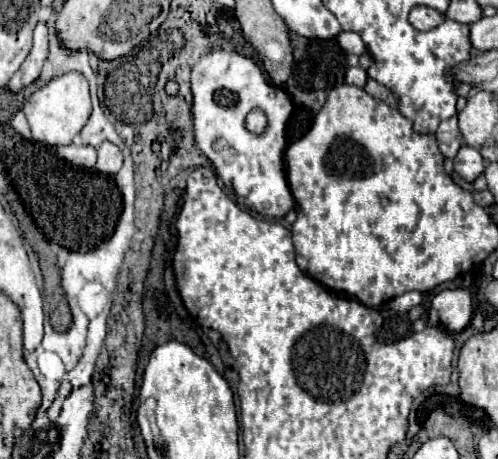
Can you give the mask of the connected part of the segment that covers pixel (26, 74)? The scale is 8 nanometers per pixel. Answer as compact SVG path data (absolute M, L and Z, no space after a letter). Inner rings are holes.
M38 22L34 28L32 52L28 54L28 58L24 60L20 70L10 78L8 88L12 92L18 92L18 90L26 88L28 84L32 84L40 76L40 70L42 70L46 58L48 58L48 28L46 28L46 22Z

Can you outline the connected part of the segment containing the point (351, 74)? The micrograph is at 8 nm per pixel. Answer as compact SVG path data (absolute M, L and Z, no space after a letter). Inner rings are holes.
M356 66L356 68L350 68L348 72L346 72L345 81L346 84L352 84L352 86L364 86L366 84L366 70L362 70L360 66Z

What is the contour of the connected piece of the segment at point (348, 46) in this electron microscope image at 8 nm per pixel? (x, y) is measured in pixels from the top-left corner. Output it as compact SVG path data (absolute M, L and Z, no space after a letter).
M340 32L338 34L338 44L348 54L362 56L366 52L366 44L362 42L362 38L356 32Z

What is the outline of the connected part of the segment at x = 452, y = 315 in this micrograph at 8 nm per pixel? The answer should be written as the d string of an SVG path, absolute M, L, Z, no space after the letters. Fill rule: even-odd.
M444 290L432 298L432 308L438 310L440 322L448 332L462 332L472 318L472 296L468 290Z

